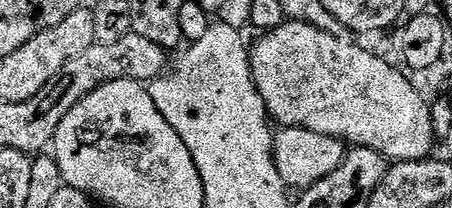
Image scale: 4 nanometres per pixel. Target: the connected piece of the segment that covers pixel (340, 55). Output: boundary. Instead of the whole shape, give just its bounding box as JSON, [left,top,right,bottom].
[247,18,433,162]

